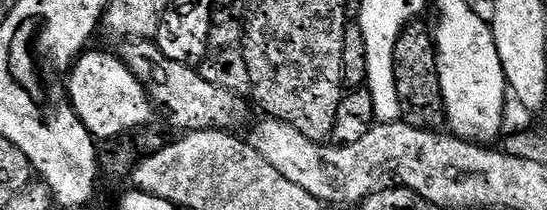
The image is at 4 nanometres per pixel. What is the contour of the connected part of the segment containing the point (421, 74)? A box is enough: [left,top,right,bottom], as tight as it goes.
[393,21,447,132]

